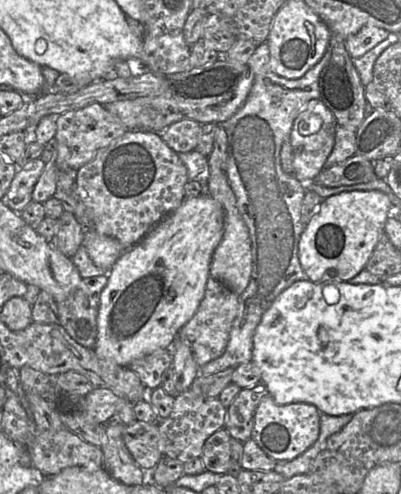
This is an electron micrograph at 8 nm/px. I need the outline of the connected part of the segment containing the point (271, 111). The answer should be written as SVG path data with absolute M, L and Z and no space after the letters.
M267 41L256 47L247 65L254 74L253 84L241 108L227 121L221 123L227 135L226 176L236 198L236 205L248 228L252 251L252 273L248 286L239 295L237 315L232 324L228 344L223 354L202 366L199 374L209 376L227 368L252 360L253 336L263 314L269 309L277 296L294 282L308 279L298 255L298 244L304 225L301 220L302 201L305 186L293 175L285 173L281 166L280 151L285 140L289 139L293 122L306 104L320 98L319 77L331 58L331 50L302 77L286 79L278 76L272 69Z

